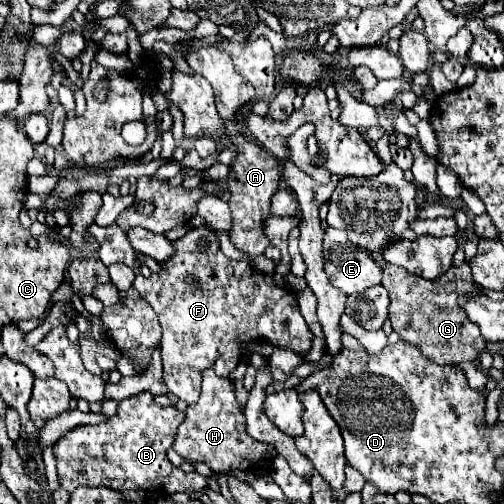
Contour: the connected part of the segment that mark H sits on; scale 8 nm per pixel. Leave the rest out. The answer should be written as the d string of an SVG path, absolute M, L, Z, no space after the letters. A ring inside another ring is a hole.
M211 369L203 371L201 397L195 405L189 405L185 421L179 425L175 435L173 447L183 459L205 463L215 473L227 473L229 469L251 471L259 467L259 463L271 461L277 455L275 447L251 439L251 435L245 431L245 413L237 403L233 383L229 379L219 379Z

